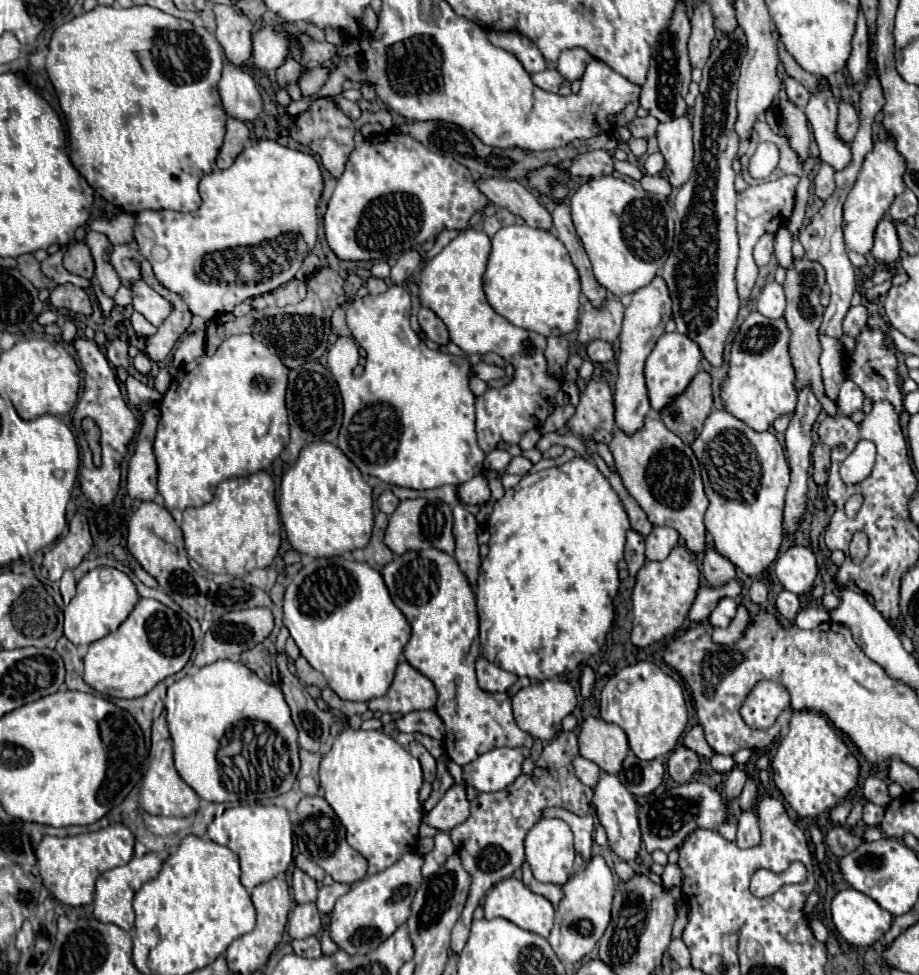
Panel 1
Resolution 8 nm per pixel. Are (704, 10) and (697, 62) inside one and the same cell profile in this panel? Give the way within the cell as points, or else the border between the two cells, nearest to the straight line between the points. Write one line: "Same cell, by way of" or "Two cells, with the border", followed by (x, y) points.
Same cell, by way of (707, 37)

